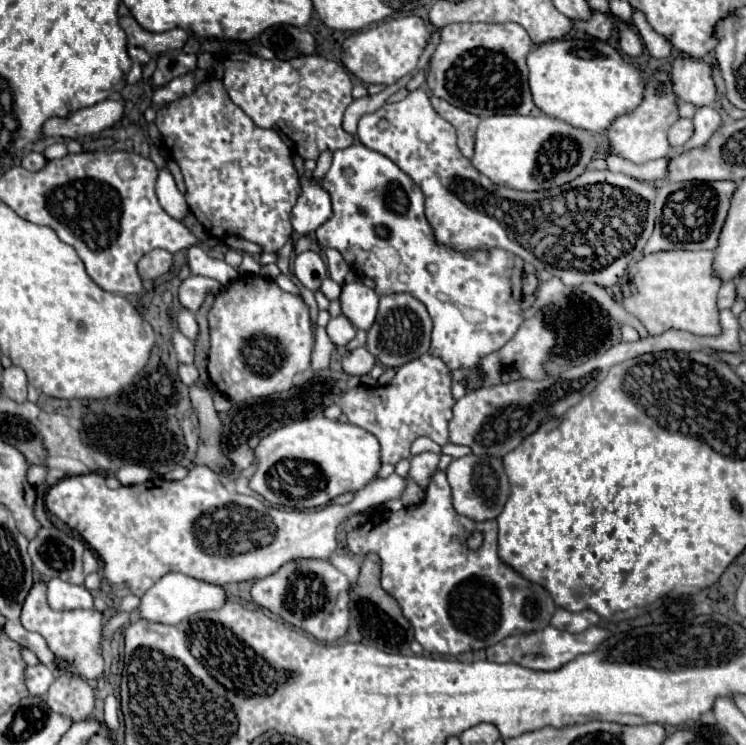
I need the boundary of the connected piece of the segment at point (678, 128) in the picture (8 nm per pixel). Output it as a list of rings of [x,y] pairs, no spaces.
[[[678,119],[678,121],[670,127],[670,131],[668,131],[670,147],[672,147],[672,149],[680,149],[680,147],[692,137],[692,131],[694,131],[692,119]]]

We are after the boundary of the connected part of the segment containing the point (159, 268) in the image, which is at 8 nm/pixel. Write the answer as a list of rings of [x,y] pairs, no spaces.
[[[154,249],[138,261],[138,273],[142,279],[154,281],[172,267],[172,253],[166,249]]]

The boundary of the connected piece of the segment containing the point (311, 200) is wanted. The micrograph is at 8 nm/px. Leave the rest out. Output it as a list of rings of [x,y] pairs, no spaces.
[[[308,175],[300,177],[300,189],[298,201],[292,207],[292,227],[298,235],[308,235],[332,217],[332,203],[328,191]]]

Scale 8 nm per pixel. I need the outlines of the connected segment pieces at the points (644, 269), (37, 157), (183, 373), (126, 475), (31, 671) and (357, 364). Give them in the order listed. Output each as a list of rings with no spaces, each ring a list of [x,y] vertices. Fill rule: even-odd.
[[[660,251],[642,257],[630,269],[632,297],[622,301],[624,309],[636,315],[650,335],[662,335],[668,329],[720,335],[716,295],[722,279],[712,273],[712,259],[714,251]]]
[[[30,151],[24,159],[22,159],[22,167],[28,171],[40,171],[46,165],[46,157],[42,153]]]
[[[180,365],[178,375],[180,375],[182,383],[186,383],[186,385],[192,385],[192,383],[196,383],[196,379],[200,379],[198,369],[194,365]]]
[[[124,465],[120,471],[118,471],[118,481],[122,485],[138,485],[138,483],[144,483],[152,477],[152,471],[148,471],[146,467],[140,467],[140,465]]]
[[[42,663],[26,669],[26,687],[30,695],[46,695],[52,681],[54,681],[54,671]]]
[[[358,347],[354,351],[346,351],[342,357],[342,369],[350,375],[366,375],[370,373],[370,369],[374,367],[376,357],[366,349],[366,347]]]

